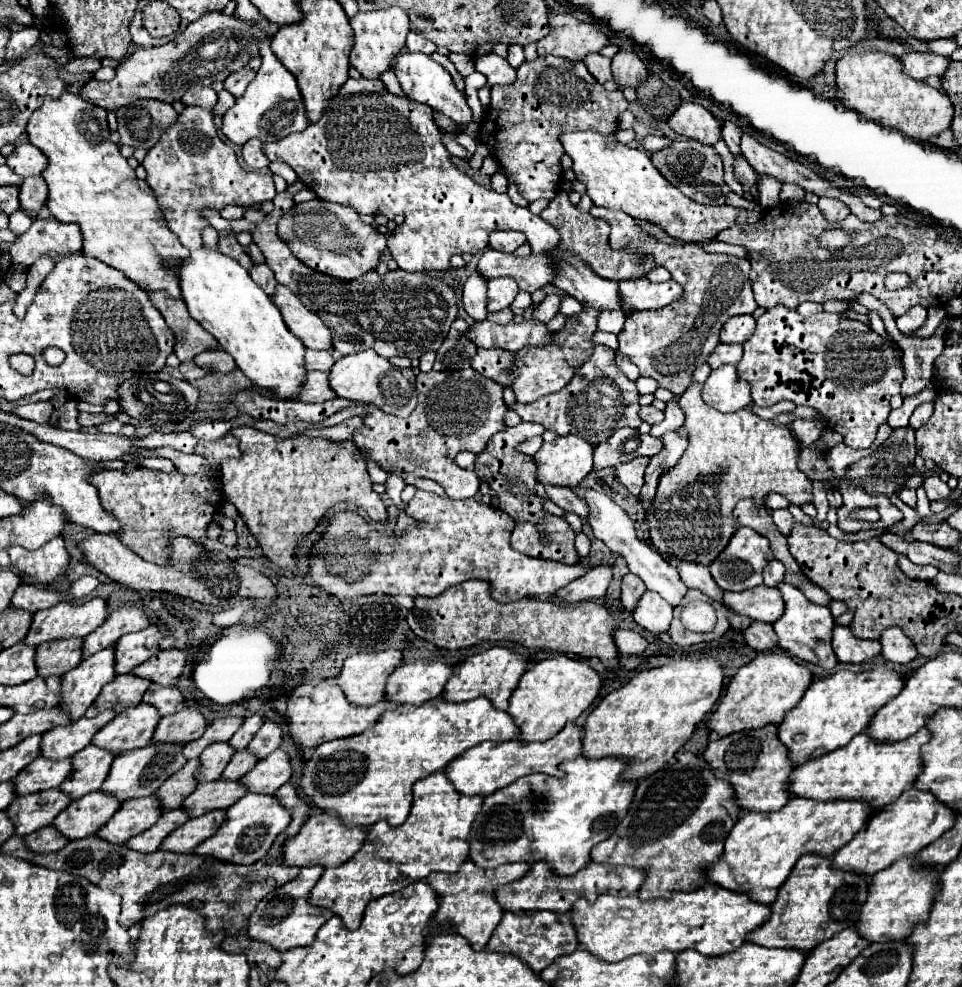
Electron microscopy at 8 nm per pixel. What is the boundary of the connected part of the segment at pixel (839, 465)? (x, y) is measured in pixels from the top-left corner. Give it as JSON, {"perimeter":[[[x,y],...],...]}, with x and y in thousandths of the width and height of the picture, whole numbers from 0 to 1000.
{"perimeter":[[[871,450],[871,452],[867,452],[865,456],[859,458],[859,466],[861,466],[863,474],[867,476],[867,480],[871,484],[875,484],[877,478],[879,478],[879,472],[884,468],[890,468],[890,466],[902,462],[902,460],[904,460],[904,454],[902,456],[888,456],[888,454],[881,454],[879,450]]]}

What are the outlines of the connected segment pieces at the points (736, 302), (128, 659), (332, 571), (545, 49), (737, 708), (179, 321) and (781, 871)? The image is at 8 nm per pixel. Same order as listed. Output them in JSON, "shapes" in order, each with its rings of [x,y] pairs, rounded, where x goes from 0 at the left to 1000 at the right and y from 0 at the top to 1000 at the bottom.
{"shapes":[[[[617,209],[613,217],[634,227],[636,253],[678,259],[680,265],[692,272],[699,278],[699,284],[711,292],[707,304],[684,314],[669,314],[653,320],[647,336],[642,338],[642,357],[659,367],[667,381],[680,383],[686,393],[707,401],[717,391],[721,373],[732,369],[740,359],[740,353],[748,348],[746,338],[755,324],[767,318],[782,318],[788,312],[782,300],[782,286],[778,282],[780,267],[775,261],[736,257],[726,247],[690,247],[649,215]]],[[[156,634],[146,640],[127,644],[119,655],[121,683],[133,683],[143,673],[148,673],[150,669],[160,665],[164,661],[166,646],[168,646],[168,640],[164,638],[164,634]]],[[[435,496],[432,503],[424,509],[422,521],[437,529],[437,533],[424,533],[418,545],[397,543],[385,535],[385,531],[374,525],[370,519],[351,519],[343,527],[339,541],[324,555],[322,565],[322,584],[328,588],[333,596],[341,602],[358,608],[374,606],[380,602],[422,602],[422,604],[443,604],[451,606],[459,602],[464,596],[480,592],[484,588],[505,588],[509,592],[509,604],[518,610],[536,610],[543,606],[563,606],[574,604],[578,598],[586,596],[595,588],[607,584],[613,578],[613,569],[605,567],[601,571],[584,571],[561,565],[551,565],[530,555],[530,541],[534,535],[534,527],[511,513],[501,513],[493,505],[484,507],[468,507],[457,505],[451,498]]],[[[572,14],[572,34],[559,41],[559,55],[584,57],[590,61],[607,61],[613,53],[624,53],[632,39],[615,24],[601,22],[593,14]]],[[[809,661],[788,663],[780,673],[771,675],[763,683],[746,717],[732,732],[738,738],[738,742],[751,748],[769,740],[792,738],[796,734],[809,736],[815,723],[832,711],[832,707],[836,705],[842,693],[844,693],[842,679],[830,673],[825,667],[817,663],[809,663]]],[[[154,296],[158,308],[168,316],[173,328],[183,340],[185,351],[181,353],[187,367],[206,361],[208,357],[227,353],[227,344],[216,338],[193,314],[193,308],[189,304],[173,302],[170,296]]],[[[827,806],[809,823],[771,823],[757,845],[751,869],[734,879],[734,890],[748,900],[778,906],[780,912],[800,918],[832,867],[850,865],[863,869],[900,835],[904,823],[900,813],[848,813]]]]}

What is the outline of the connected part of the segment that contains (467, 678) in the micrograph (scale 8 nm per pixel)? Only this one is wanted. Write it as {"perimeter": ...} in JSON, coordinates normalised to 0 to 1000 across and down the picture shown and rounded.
{"perimeter":[[[514,655],[514,657],[509,657],[501,663],[495,663],[495,665],[486,667],[480,675],[472,677],[472,683],[466,689],[459,707],[466,709],[466,711],[484,711],[484,709],[503,705],[518,719],[526,719],[528,717],[528,707],[536,699],[545,679],[547,679],[547,669],[541,663],[536,663],[534,659],[524,657],[524,655]]]}

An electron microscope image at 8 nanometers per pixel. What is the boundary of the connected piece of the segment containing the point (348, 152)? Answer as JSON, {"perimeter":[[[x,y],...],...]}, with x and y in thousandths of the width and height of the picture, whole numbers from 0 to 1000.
{"perimeter":[[[362,79],[362,83],[353,89],[351,97],[347,97],[347,99],[343,101],[341,109],[337,111],[335,120],[333,120],[331,124],[322,126],[316,134],[301,136],[301,138],[297,138],[297,140],[293,140],[293,142],[287,142],[287,144],[283,144],[283,146],[274,146],[272,152],[274,152],[274,156],[281,160],[281,164],[297,164],[299,168],[304,168],[306,174],[310,176],[310,180],[316,184],[316,188],[322,190],[322,193],[326,193],[333,203],[351,205],[351,207],[364,209],[364,211],[368,211],[372,217],[401,217],[403,221],[410,221],[412,217],[418,217],[420,225],[411,231],[407,240],[402,245],[402,249],[407,261],[410,261],[410,263],[414,265],[414,270],[416,270],[418,274],[422,274],[422,276],[443,276],[443,274],[445,274],[445,276],[447,276],[447,274],[451,274],[451,276],[468,276],[468,274],[470,274],[470,270],[468,270],[468,259],[472,259],[472,257],[495,257],[495,255],[503,253],[503,251],[507,249],[507,239],[509,239],[509,235],[514,235],[514,233],[541,233],[541,235],[547,237],[547,241],[549,241],[549,245],[551,245],[551,251],[553,251],[553,257],[572,257],[572,259],[574,259],[574,267],[576,267],[576,272],[578,272],[578,274],[576,274],[576,284],[574,284],[574,288],[576,288],[578,292],[582,292],[582,294],[586,294],[588,298],[597,300],[601,306],[613,308],[615,312],[622,312],[622,314],[649,314],[651,320],[657,318],[657,316],[653,316],[653,314],[647,310],[647,304],[644,304],[644,300],[642,300],[642,288],[640,288],[638,284],[624,282],[624,280],[622,280],[611,267],[607,267],[607,263],[605,263],[603,259],[599,259],[597,255],[578,255],[578,251],[580,251],[580,247],[582,247],[582,237],[580,237],[580,233],[578,233],[574,227],[570,227],[570,225],[563,223],[561,219],[553,217],[549,211],[541,211],[541,209],[532,207],[532,203],[528,203],[526,197],[518,197],[518,195],[514,195],[511,190],[499,188],[499,186],[495,186],[489,178],[476,174],[476,172],[468,166],[468,162],[466,162],[466,152],[462,150],[462,146],[459,146],[459,142],[457,142],[457,130],[453,128],[453,124],[451,124],[451,120],[449,120],[449,111],[447,111],[445,107],[435,105],[435,103],[422,103],[420,99],[405,95],[405,93],[401,91],[401,87],[399,87],[395,81],[389,83],[389,81],[383,81],[383,79],[372,79],[372,81]]]}

